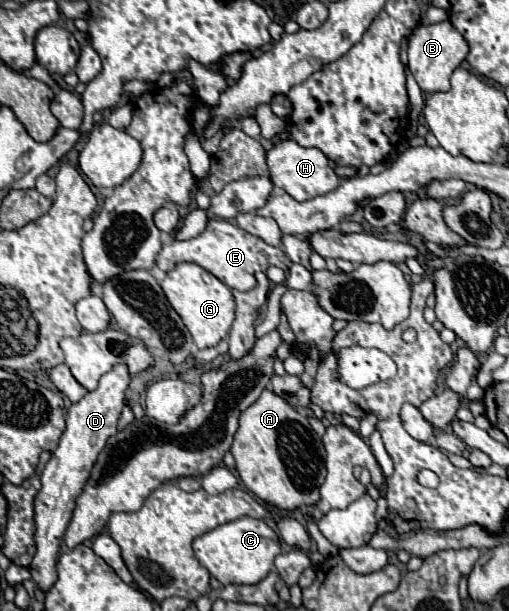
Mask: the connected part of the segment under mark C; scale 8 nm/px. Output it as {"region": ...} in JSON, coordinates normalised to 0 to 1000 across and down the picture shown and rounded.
{"region":[[[481,845],[403,871],[379,887],[379,900],[387,917],[434,956],[505,956],[536,930],[536,917],[552,903],[552,890],[544,874],[517,851]]]}

